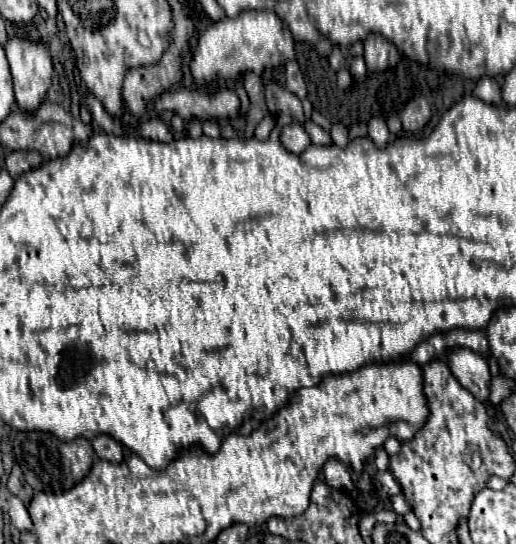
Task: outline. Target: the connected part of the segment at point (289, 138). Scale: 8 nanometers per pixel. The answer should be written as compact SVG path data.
M301 124L285 126L279 134L279 140L285 146L285 150L291 154L301 154L307 148L305 146L305 128Z

